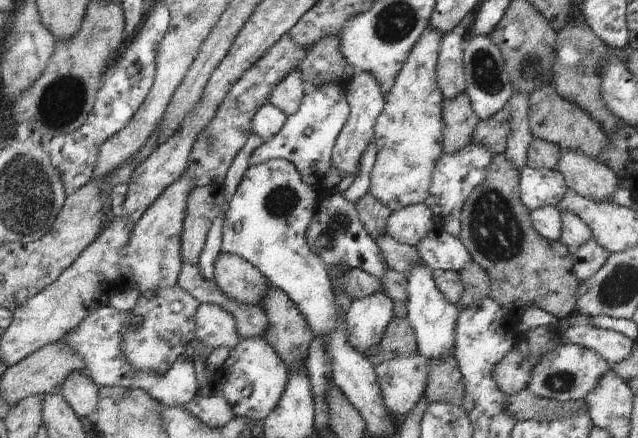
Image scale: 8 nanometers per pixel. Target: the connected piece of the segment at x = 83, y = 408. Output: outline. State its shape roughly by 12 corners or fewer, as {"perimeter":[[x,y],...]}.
{"perimeter":[[80,371],[68,375],[60,395],[90,422],[99,387]]}

